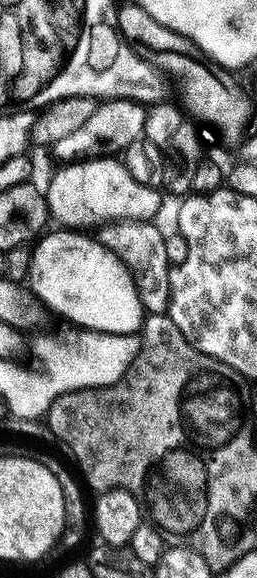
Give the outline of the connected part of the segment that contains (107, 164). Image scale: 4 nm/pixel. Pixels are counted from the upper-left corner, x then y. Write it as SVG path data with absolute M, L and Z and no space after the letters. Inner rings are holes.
M91 158L67 163L50 180L50 188L45 189L46 205L50 207L51 217L59 220L59 225L70 230L85 229L85 224L100 226L115 220L148 220L153 221L154 215L162 208L162 196L157 187L150 187L138 182L128 171L123 161L118 158Z

